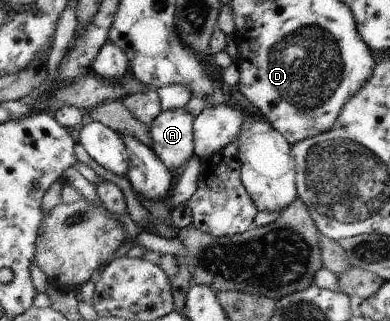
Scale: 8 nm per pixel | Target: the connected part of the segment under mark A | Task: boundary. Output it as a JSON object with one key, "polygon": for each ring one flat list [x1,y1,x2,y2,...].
{"polygon":[[186,107,160,111,150,124,150,147,173,171,186,167,188,160,195,155,194,124,195,116,192,116]]}

